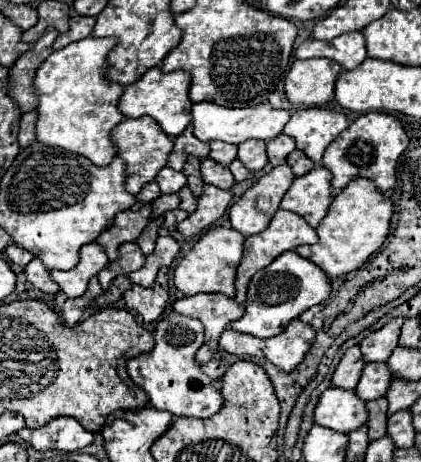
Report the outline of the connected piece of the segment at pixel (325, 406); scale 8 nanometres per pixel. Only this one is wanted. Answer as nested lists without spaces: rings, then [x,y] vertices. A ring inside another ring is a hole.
[[[330,387],[320,395],[312,421],[314,425],[322,425],[338,433],[350,433],[366,423],[366,403],[360,401],[354,391]]]

